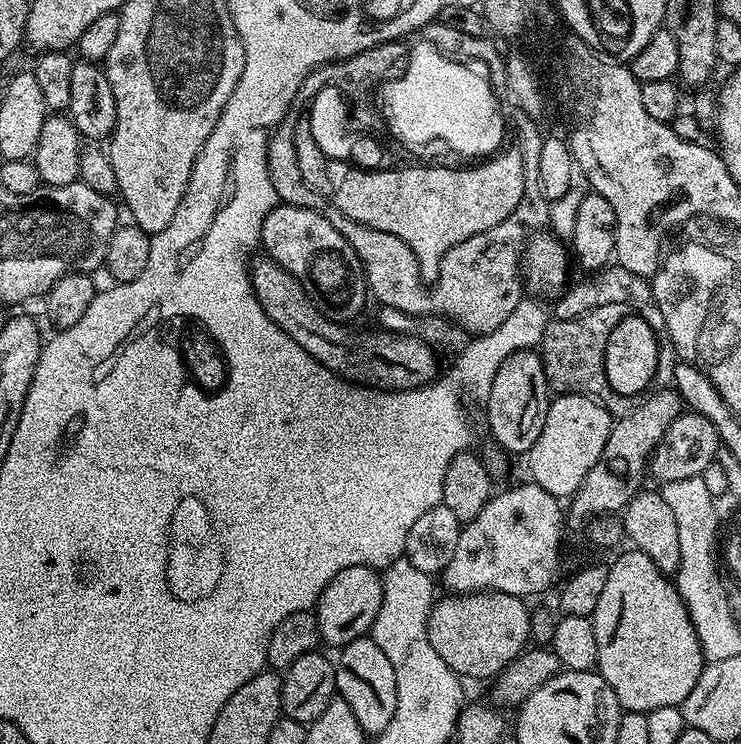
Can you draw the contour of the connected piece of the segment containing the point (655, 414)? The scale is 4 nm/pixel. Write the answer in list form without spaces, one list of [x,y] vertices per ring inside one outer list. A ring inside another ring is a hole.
[[[664,386],[659,389],[661,392],[656,392],[652,397],[649,398],[648,401],[645,402],[644,405],[633,407],[632,411],[628,413],[627,416],[619,417],[612,425],[612,432],[608,436],[608,441],[606,442],[606,446],[602,446],[602,454],[598,458],[598,462],[594,462],[594,466],[590,466],[590,474],[586,474],[586,478],[582,482],[582,486],[577,490],[576,493],[570,498],[570,504],[572,504],[572,516],[576,520],[581,520],[581,522],[587,521],[589,518],[593,516],[610,516],[613,514],[623,513],[625,506],[629,502],[632,501],[636,497],[637,492],[641,489],[643,484],[640,484],[644,480],[644,472],[646,476],[646,469],[649,467],[652,453],[656,451],[656,447],[658,446],[658,442],[663,436],[666,434],[666,430],[673,422],[680,417],[680,413],[682,411],[682,401],[680,399],[680,395],[675,392],[671,387]]]

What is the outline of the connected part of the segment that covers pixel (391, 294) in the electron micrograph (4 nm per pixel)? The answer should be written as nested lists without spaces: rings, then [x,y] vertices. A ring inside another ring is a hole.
[[[517,111],[515,115],[525,198],[518,202],[518,206],[514,206],[514,214],[510,214],[510,218],[502,218],[498,226],[490,226],[490,230],[482,230],[482,234],[466,238],[466,242],[454,246],[454,250],[446,253],[438,265],[440,277],[433,288],[420,284],[420,262],[410,246],[402,242],[402,238],[394,238],[394,234],[386,234],[362,222],[354,222],[354,218],[346,218],[342,210],[334,207],[329,200],[321,198],[311,186],[304,183],[302,174],[298,174],[294,138],[285,127],[277,127],[269,135],[265,160],[268,163],[270,182],[274,182],[277,201],[321,212],[326,222],[330,222],[330,226],[334,226],[334,230],[338,230],[338,234],[342,234],[342,238],[346,238],[346,242],[354,246],[354,254],[358,254],[360,264],[364,267],[364,278],[368,281],[371,299],[376,299],[377,305],[393,308],[407,316],[439,314],[451,318],[465,333],[473,332],[471,335],[479,338],[498,330],[498,326],[502,326],[502,322],[506,322],[506,317],[514,311],[514,306],[520,304],[524,245],[534,234],[549,227],[550,201],[542,194],[542,182],[538,182],[538,161],[542,155],[544,136],[536,129],[537,121],[527,112]]]

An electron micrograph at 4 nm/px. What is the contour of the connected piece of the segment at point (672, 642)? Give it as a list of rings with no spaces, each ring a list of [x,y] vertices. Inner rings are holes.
[[[621,551],[621,556],[613,564],[607,565],[606,586],[598,597],[598,606],[592,611],[594,638],[598,638],[596,668],[610,690],[614,690],[623,711],[647,714],[662,706],[683,705],[690,690],[694,690],[706,661],[704,651],[700,649],[698,634],[690,622],[690,614],[675,583],[666,573],[658,570],[658,566],[654,566],[646,554],[627,551]]]

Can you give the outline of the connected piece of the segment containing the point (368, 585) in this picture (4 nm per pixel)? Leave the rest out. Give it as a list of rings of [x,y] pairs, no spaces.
[[[364,564],[342,570],[316,599],[314,611],[321,641],[325,645],[333,644],[333,649],[339,650],[360,636],[368,636],[372,631],[374,618],[378,618],[378,610],[382,610],[381,573]]]

